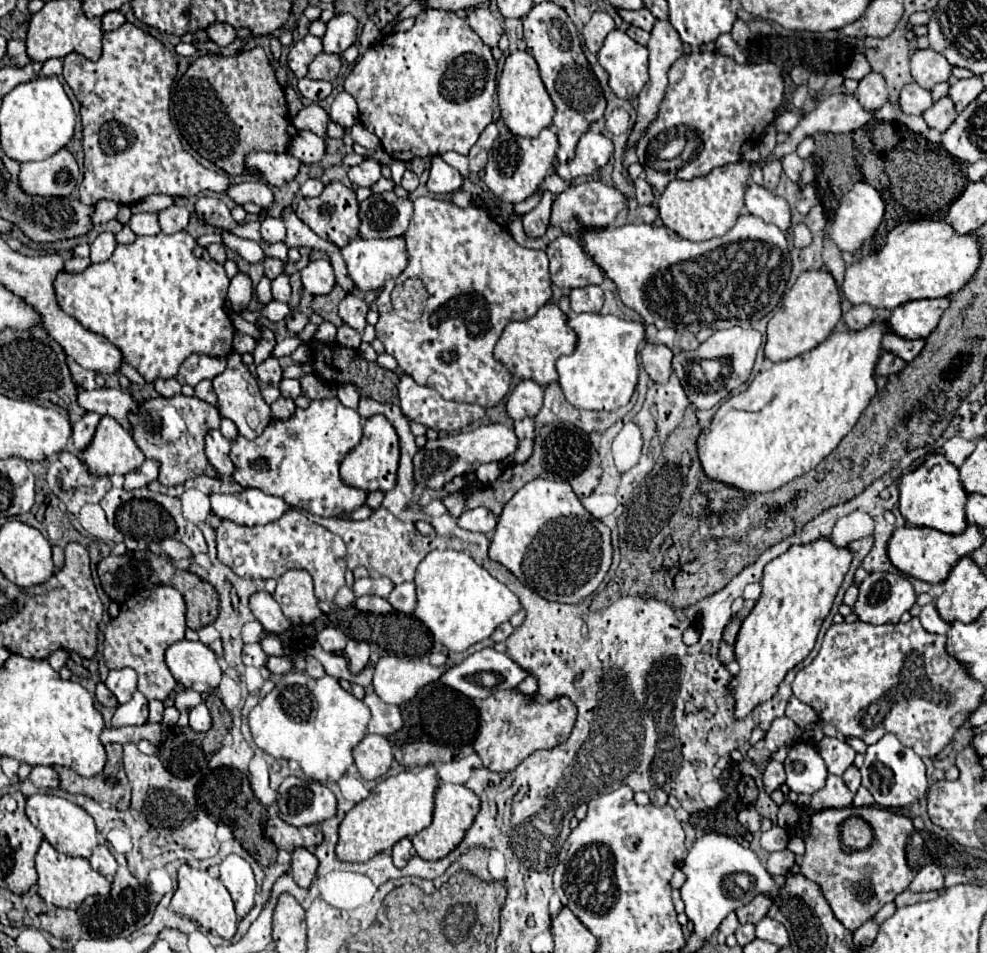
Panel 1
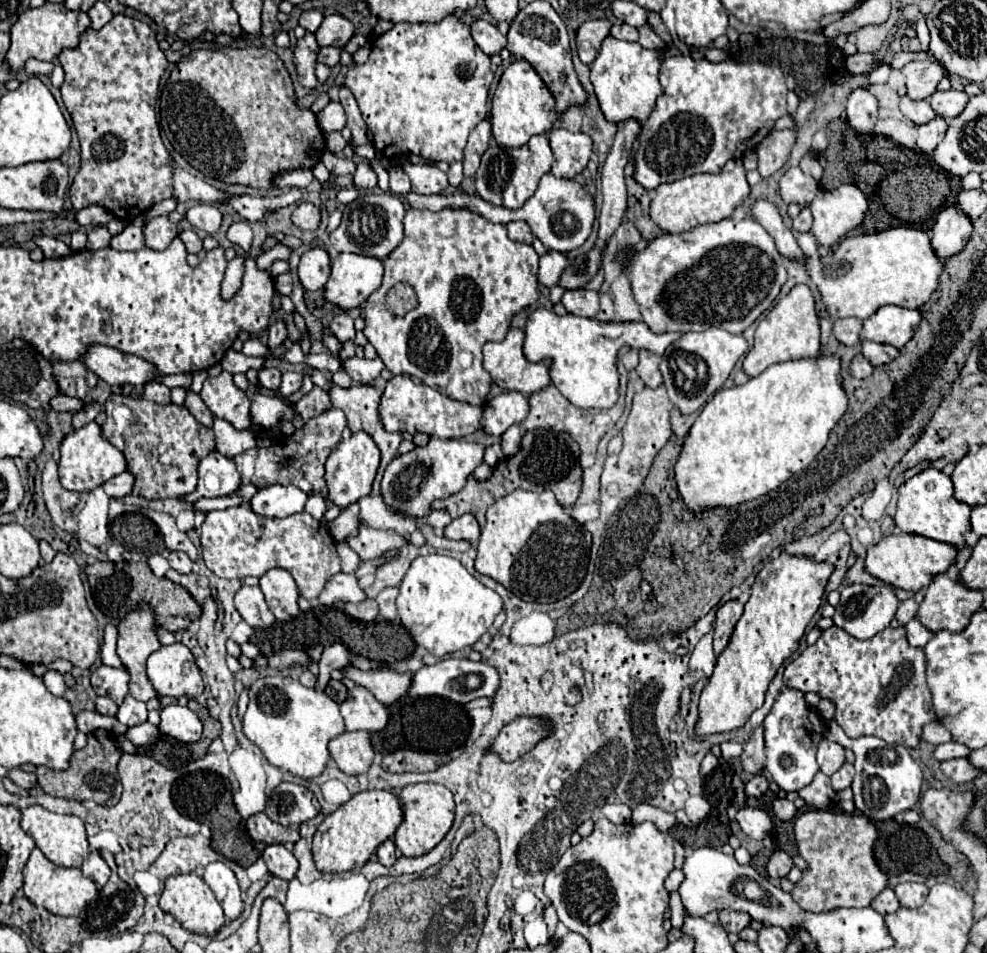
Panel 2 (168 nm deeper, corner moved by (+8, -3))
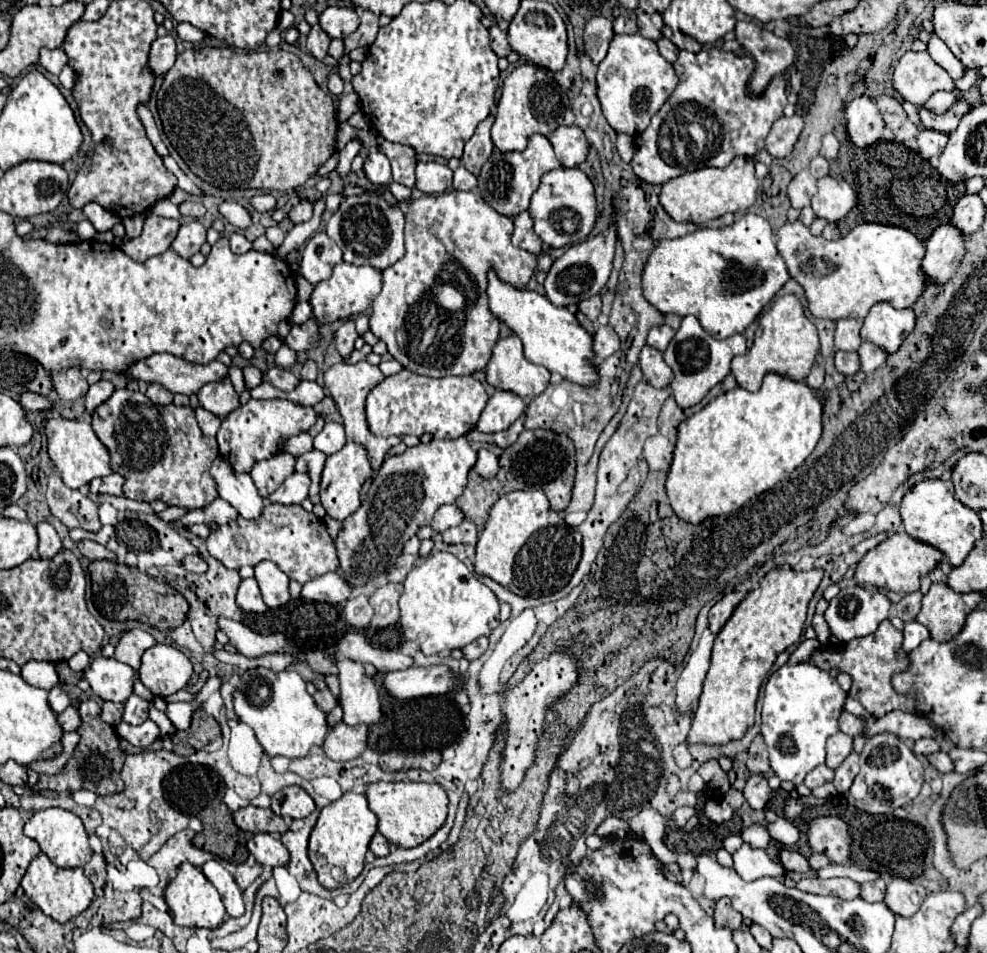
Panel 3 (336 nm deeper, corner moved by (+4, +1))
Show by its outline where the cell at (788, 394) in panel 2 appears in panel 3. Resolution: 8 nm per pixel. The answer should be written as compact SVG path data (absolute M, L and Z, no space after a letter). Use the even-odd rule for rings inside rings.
M767 373L759 391L735 387L721 393L677 429L677 445L667 475L673 511L691 523L727 515L751 497L773 489L811 455L823 433L825 397L805 381Z

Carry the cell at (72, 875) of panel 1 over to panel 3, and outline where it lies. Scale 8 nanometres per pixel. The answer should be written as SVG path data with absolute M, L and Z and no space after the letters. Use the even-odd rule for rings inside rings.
M39 853L39 855L31 861L31 865L29 865L29 869L27 869L27 873L25 873L23 881L21 881L21 887L23 887L25 895L27 895L45 915L53 917L53 919L59 921L59 923L65 923L65 921L77 917L77 915L83 913L83 911L91 905L91 901L93 901L93 885L91 885L91 881L83 875L83 869L81 869L81 867L61 869L61 867L57 867L55 863L51 863L45 853Z

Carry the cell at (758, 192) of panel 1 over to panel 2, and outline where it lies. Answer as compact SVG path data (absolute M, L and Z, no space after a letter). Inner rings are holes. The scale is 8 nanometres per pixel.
M755 201L753 217L767 229L773 237L777 251L793 261L805 265L807 275L817 285L821 301L831 319L857 317L867 319L883 305L897 305L907 309L919 309L939 285L939 275L943 271L943 261L931 249L931 239L925 231L911 227L891 227L875 235L847 237L839 243L835 251L827 255L827 263L819 257L807 257L793 235L781 221L777 207L769 201Z

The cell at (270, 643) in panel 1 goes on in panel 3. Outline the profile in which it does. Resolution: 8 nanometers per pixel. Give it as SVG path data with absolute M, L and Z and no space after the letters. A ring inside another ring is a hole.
M219 619L221 631L227 633L229 643L245 657L259 657L263 653L275 653L281 651L283 647L283 637L281 635L259 635L253 633L249 627L243 623L231 621L231 619Z

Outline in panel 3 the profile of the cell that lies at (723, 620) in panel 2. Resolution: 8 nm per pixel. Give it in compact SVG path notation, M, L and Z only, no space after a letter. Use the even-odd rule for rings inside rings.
M731 591L711 607L711 611L709 611L709 629L711 629L713 635L717 635L723 629L723 625L729 621L729 617L733 615L733 611L737 609L737 605L741 601L743 601L743 595L739 591Z

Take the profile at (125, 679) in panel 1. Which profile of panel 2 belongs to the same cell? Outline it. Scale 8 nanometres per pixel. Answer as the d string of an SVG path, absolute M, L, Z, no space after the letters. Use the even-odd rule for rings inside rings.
M101 665L91 675L91 687L97 695L105 695L121 705L125 695L129 693L129 673L123 669Z

